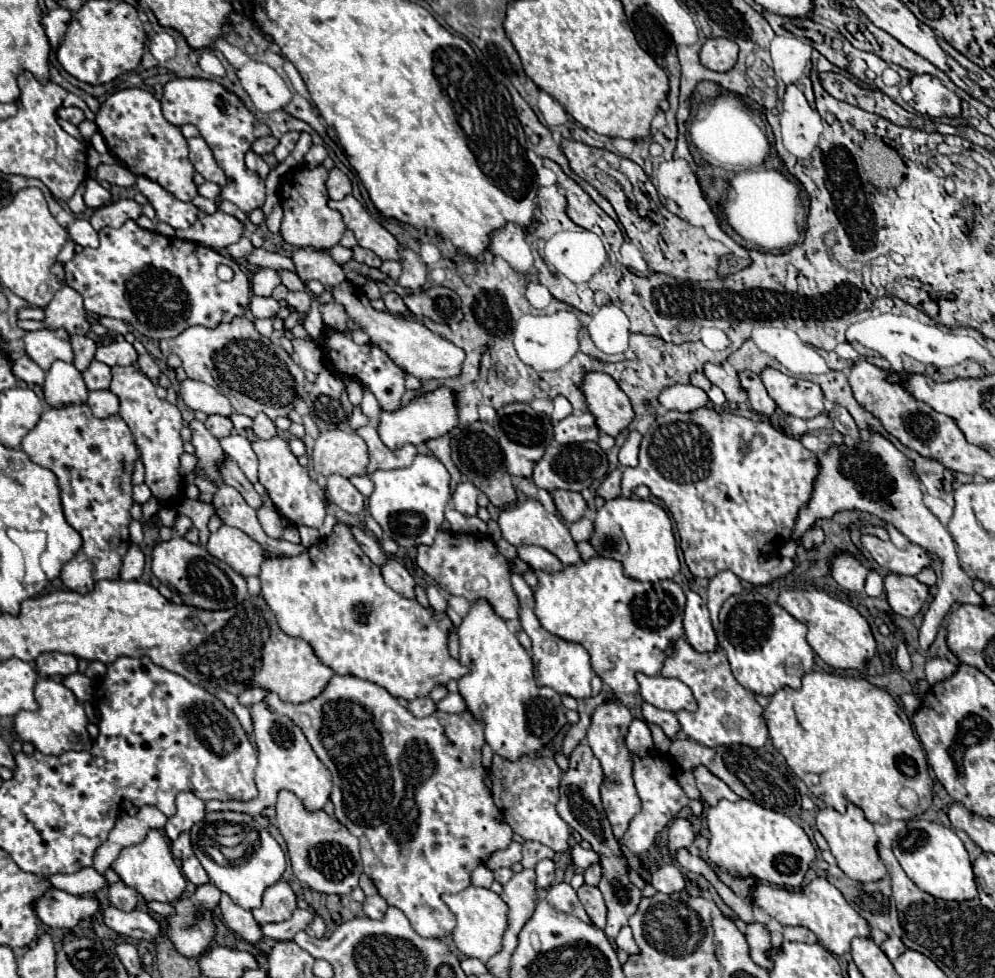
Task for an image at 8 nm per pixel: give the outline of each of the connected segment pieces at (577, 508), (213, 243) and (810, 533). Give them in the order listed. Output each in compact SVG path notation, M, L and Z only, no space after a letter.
M557 489L553 495L553 501L555 501L555 507L559 511L559 515L563 517L563 521L567 523L575 523L579 519L583 519L585 515L585 509L587 509L587 503L585 499L581 497L581 493L575 493L575 491L561 491Z
M215 211L213 215L205 215L203 219L199 219L193 227L189 227L185 231L179 229L175 235L179 239L201 243L201 245L207 245L207 247L219 251L219 249L239 241L239 237L243 235L243 225L235 217L231 217L223 211Z
M813 526L800 538L800 544L805 549L811 549L814 546L823 543L824 540L825 534L823 530L817 526Z

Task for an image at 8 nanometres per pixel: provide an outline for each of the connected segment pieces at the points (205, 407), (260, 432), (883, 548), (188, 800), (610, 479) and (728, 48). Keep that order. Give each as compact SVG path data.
M185 379L181 383L179 393L181 393L185 405L195 411L203 411L207 415L217 413L217 415L225 415L225 417L229 417L233 413L233 407L229 407L229 401L217 389L209 387L207 383Z
M257 415L253 419L253 433L259 439L271 439L271 437L277 435L277 427L275 427L275 423L267 415Z
M871 535L861 537L861 545L873 561L883 567L889 573L897 575L917 575L923 567L931 567L931 559L927 551L921 551L921 547L911 545L909 549L897 549L891 541L881 541Z
M179 793L175 799L177 811L165 823L165 835L173 841L181 831L189 831L193 823L199 823L205 817L205 805L193 793Z
M615 469L605 477L605 481L597 489L597 495L601 495L605 501L621 495L621 469Z
M707 39L699 51L699 59L701 65L705 65L707 69L725 73L735 65L737 53L739 53L737 43L729 39Z

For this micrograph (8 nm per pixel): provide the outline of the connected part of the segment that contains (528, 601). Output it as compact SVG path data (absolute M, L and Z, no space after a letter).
M511 571L511 583L513 583L513 589L515 589L517 599L521 603L519 619L521 619L523 631L533 641L531 657L533 657L537 685L539 687L551 687L559 695L569 695L573 699L587 699L591 695L591 677L593 677L593 669L591 669L591 663L589 663L589 653L581 645L577 645L577 643L569 643L569 641L563 641L559 637L549 635L549 631L545 631L537 623L537 617L533 615L533 591L531 591L531 587L515 571Z

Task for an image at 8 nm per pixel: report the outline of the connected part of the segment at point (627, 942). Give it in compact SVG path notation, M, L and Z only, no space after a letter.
M623 927L621 933L619 933L619 937L615 939L615 943L617 943L617 947L619 947L621 951L625 951L627 955L639 953L639 947L637 947L637 943L635 943L635 939L633 939L631 927Z

